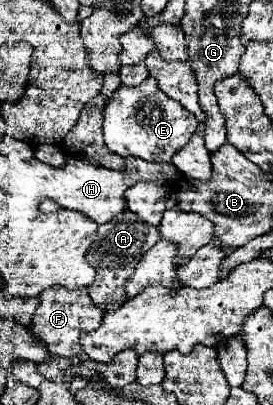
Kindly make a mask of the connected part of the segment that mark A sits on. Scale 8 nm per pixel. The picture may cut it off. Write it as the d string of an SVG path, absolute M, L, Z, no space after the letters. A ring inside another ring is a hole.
M125 209L121 215L115 215L109 223L103 223L97 227L97 237L91 243L89 253L87 253L89 265L97 271L95 281L87 287L93 305L97 305L103 311L115 311L115 309L119 309L121 303L127 301L125 281L133 275L133 269L135 269L137 261L141 259L141 253L145 253L145 249L151 249L153 241L157 241L157 239L159 239L157 227L141 221L129 209Z

